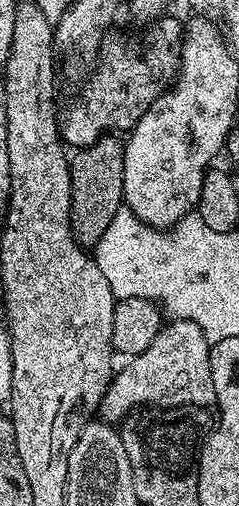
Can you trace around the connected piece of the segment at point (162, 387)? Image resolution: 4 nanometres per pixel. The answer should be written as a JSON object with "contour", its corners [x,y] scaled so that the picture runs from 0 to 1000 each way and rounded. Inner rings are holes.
{"contour":[[[715,630],[669,650],[665,660],[590,694],[590,702],[544,708],[515,731],[485,735],[439,773],[431,792],[406,810],[410,822],[448,836],[498,836],[515,826],[594,810],[603,804],[749,804],[833,769],[833,759],[879,755],[883,749],[883,682],[866,664],[803,634]]]}

